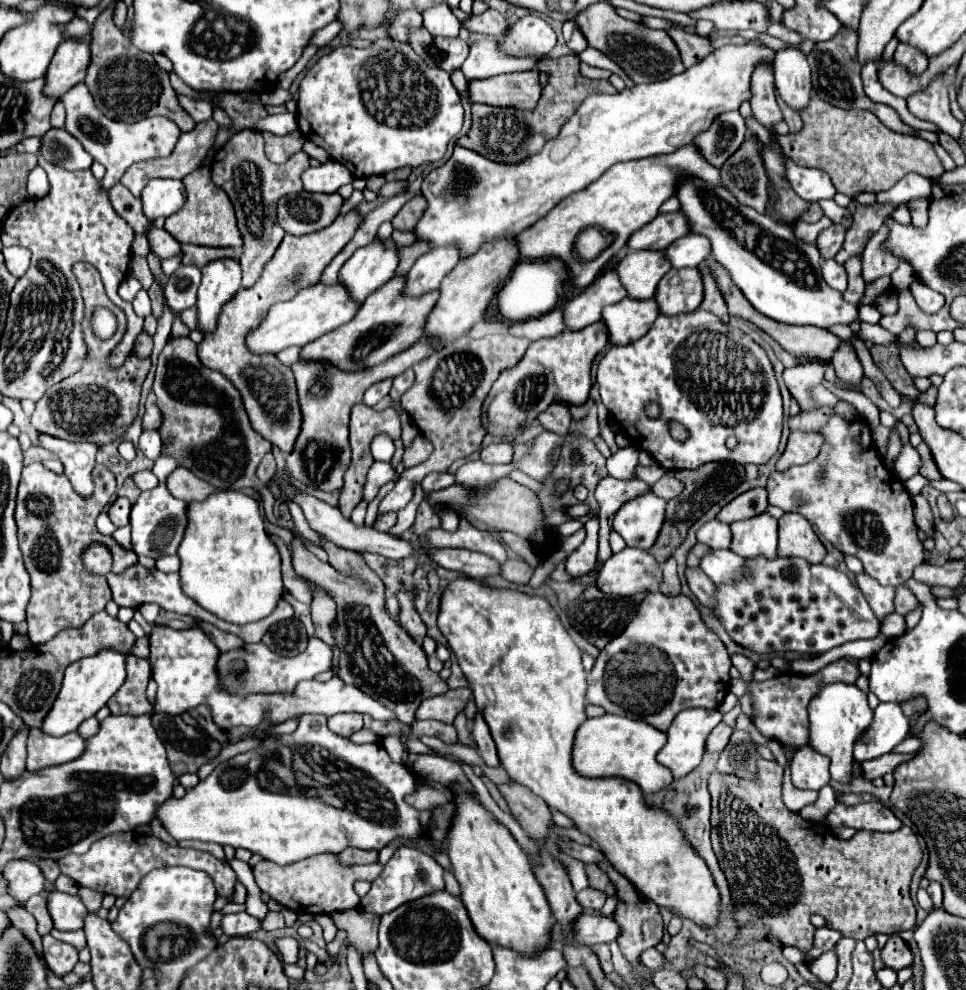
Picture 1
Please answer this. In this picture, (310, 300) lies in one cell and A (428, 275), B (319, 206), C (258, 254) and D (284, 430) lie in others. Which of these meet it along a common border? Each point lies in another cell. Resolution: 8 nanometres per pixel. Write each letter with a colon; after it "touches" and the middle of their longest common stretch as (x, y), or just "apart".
A: apart
B: apart
C: apart
D: touches (267, 314)

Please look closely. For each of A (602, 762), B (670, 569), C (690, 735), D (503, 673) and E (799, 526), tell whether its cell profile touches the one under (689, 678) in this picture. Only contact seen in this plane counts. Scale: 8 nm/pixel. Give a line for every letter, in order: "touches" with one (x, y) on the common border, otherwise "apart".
A: touches (637, 720)
B: touches (668, 595)
C: touches (690, 708)
D: touches (586, 688)
E: apart

